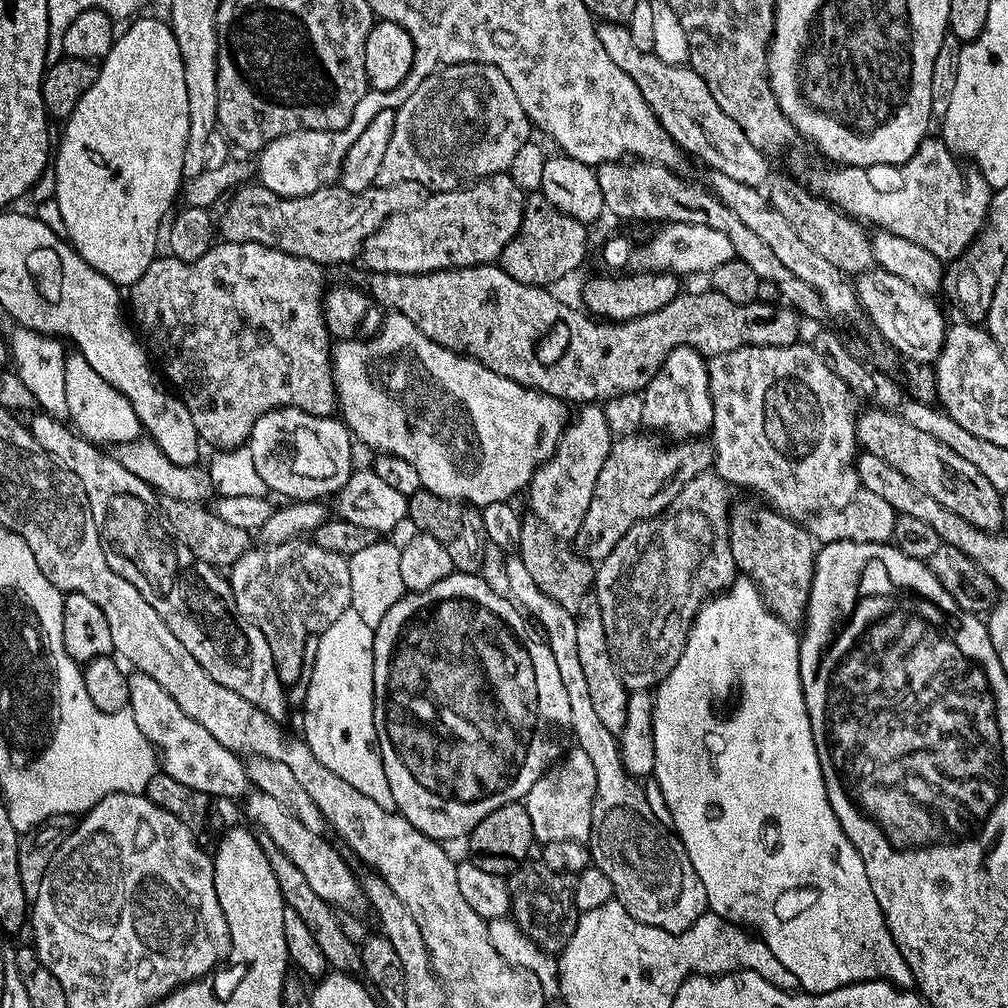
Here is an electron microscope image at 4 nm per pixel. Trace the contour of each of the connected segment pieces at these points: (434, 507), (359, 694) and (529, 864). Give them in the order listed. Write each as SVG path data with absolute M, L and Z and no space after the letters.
M421 490L408 497L408 520L416 527L417 533L430 534L438 538L442 546L446 546L455 571L473 574L481 571L480 567L484 564L484 547L488 548L490 544L487 534L484 533L481 509Z
M352 607L347 608L326 630L319 635L317 657L312 664L309 689L306 690L302 705L304 711L304 732L302 738L310 746L314 758L326 766L326 770L334 770L338 778L343 778L366 794L366 798L378 802L378 806L395 809L394 794L390 794L390 782L386 779L386 770L382 766L380 741L376 738L376 711L374 710L374 638L376 633Z
M532 858L509 875L507 882L512 895L510 916L520 931L544 952L563 952L566 942L570 942L570 934L574 934L578 915L572 893L573 881L565 873L550 870L543 860Z

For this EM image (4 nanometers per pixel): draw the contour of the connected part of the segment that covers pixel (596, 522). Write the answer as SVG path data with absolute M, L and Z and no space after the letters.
M624 436L613 439L610 454L606 454L606 462L602 466L602 471L598 474L598 483L594 486L594 498L590 498L590 507L586 509L586 518L582 518L582 526L578 530L574 547L585 560L599 562L618 546L622 534L630 530L639 520L648 520L652 516L657 516L698 474L709 471L714 464L714 453L712 445L704 438L689 438L679 442L668 442L668 445L655 444L648 436Z

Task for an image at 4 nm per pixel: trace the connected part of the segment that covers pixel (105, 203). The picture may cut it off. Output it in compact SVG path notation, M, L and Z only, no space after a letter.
M143 16L133 19L127 25L129 28L117 35L110 54L106 54L99 65L99 72L94 84L82 94L82 98L78 99L78 104L74 107L73 112L63 121L64 133L60 136L60 145L57 148L55 145L54 148L56 208L60 211L61 222L64 223L63 231L66 233L66 239L91 268L98 270L98 274L110 278L110 282L114 282L117 286L136 284L138 278L142 278L142 274L146 274L146 266L150 266L150 262L156 259L158 255L156 243L159 240L161 243L166 217L173 211L172 203L178 200L182 192L182 185L186 180L182 170L182 158L186 154L186 142L190 134L190 102L186 95L186 70L182 70L182 54L178 51L178 38L174 38L171 23L165 22L163 19L161 19L162 21L155 20L152 16Z

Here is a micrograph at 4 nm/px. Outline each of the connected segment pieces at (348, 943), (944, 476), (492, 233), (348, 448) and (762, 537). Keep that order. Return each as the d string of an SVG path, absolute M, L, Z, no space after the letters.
M265 839L263 845L266 858L270 862L270 870L274 870L274 878L278 878L278 890L282 894L286 907L294 910L298 918L306 922L314 942L318 942L322 954L326 954L329 969L349 974L359 973L364 966L360 957L360 945L346 938L337 909L322 898L318 898L317 892L306 883L302 870L298 870L298 866L294 866L294 862L290 862L290 858L286 858L286 854L282 854L282 850L278 850L278 846L272 840Z
M868 408L864 412L863 409L856 417L856 438L863 451L902 470L906 478L910 478L930 494L931 498L967 522L980 527L982 531L999 533L1005 527L1005 497L997 488L990 486L987 478L978 471L978 466L966 462L962 454L954 454L950 446L942 446L938 438L930 438L926 430L910 426L910 422L906 422L899 411L887 412L884 408Z
M507 172L485 176L467 186L461 186L449 192L434 192L429 195L422 206L406 210L386 218L362 246L359 259L364 260L369 273L389 272L390 274L422 274L437 272L447 268L469 268L479 264L496 264L502 250L518 234L524 217L526 194L510 178Z
M275 408L254 422L246 447L254 454L269 493L277 492L285 501L295 502L335 497L354 471L352 444L354 437L343 419L315 416L297 408Z
M739 504L731 509L728 522L730 550L737 569L755 582L764 605L775 616L793 626L799 625L808 606L812 571L816 565L818 548L812 534L807 527L789 520L771 506Z

